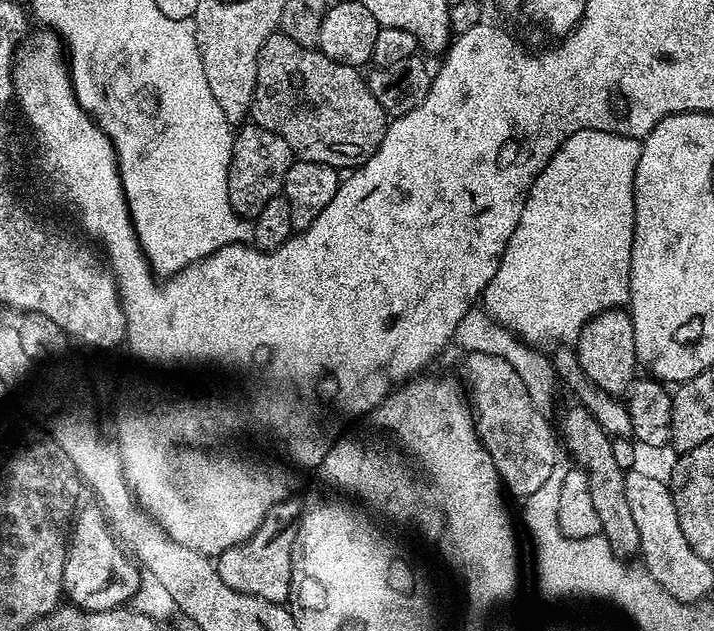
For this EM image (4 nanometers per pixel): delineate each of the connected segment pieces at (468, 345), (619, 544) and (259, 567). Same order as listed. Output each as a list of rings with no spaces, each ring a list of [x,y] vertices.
[[[480,306],[469,308],[463,315],[462,321],[456,327],[454,340],[467,353],[494,354],[496,357],[506,358],[514,370],[517,370],[522,382],[526,383],[526,388],[530,391],[534,402],[543,408],[550,407],[549,405],[556,394],[556,388],[560,386],[560,379],[556,375],[551,357],[548,354],[545,355],[541,347],[525,343],[520,336]]]
[[[576,402],[573,405],[573,408],[568,408],[564,412],[562,440],[566,448],[568,443],[569,450],[576,455],[575,463],[588,474],[590,494],[594,497],[594,508],[600,512],[600,528],[603,535],[614,545],[617,553],[639,553],[641,549],[638,525],[634,522],[634,513],[630,510],[629,499],[626,498],[625,469],[618,466],[613,437],[583,404]]]
[[[296,498],[270,506],[266,518],[262,518],[262,526],[258,526],[258,530],[254,530],[254,534],[246,538],[246,542],[230,546],[230,550],[215,557],[218,578],[222,578],[226,586],[242,594],[250,594],[266,602],[284,604],[292,589],[292,551],[296,527],[300,525],[301,511],[301,501]]]

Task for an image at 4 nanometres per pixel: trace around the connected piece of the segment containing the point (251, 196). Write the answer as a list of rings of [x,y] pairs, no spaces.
[[[251,122],[235,133],[232,142],[232,157],[228,167],[228,193],[232,208],[241,218],[254,218],[268,199],[281,195],[286,170],[291,166],[294,153],[291,146],[276,132],[266,130]]]

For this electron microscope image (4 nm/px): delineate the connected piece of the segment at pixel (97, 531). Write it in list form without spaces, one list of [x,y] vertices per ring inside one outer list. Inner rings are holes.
[[[96,506],[81,507],[72,525],[68,542],[64,571],[64,591],[67,599],[77,608],[85,608],[91,612],[125,607],[141,591],[140,574],[142,576],[137,561],[126,551],[125,545],[110,527],[104,512]]]

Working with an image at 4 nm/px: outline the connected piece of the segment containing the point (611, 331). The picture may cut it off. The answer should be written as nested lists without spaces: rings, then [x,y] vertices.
[[[623,307],[605,308],[603,312],[589,318],[575,341],[574,349],[588,379],[595,381],[615,398],[627,393],[632,381],[637,379],[638,361],[634,346],[634,322],[631,311]]]

